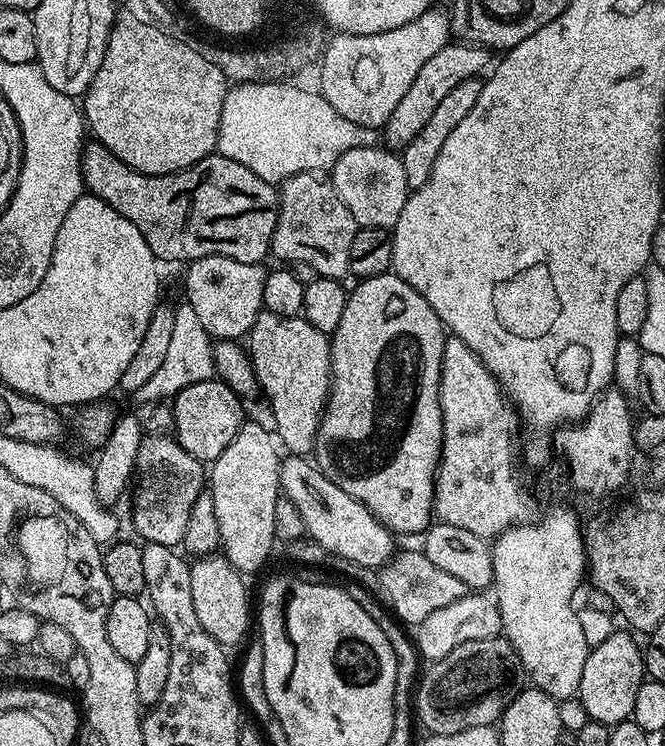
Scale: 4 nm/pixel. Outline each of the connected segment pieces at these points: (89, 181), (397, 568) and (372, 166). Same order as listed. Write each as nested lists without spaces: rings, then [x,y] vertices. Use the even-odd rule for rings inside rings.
[[[88,142],[82,154],[82,174],[84,187],[91,195],[102,198],[102,202],[114,206],[122,218],[130,218],[130,222],[138,226],[142,238],[146,238],[146,246],[150,246],[157,261],[191,262],[210,255],[222,255],[238,262],[258,264],[265,259],[264,255],[267,257],[272,251],[274,226],[278,222],[280,209],[277,185],[258,178],[258,174],[254,174],[254,170],[246,170],[246,166],[238,166],[234,158],[213,154],[180,172],[151,176],[126,166],[126,162],[110,154],[106,146]]]
[[[420,550],[397,551],[392,559],[379,569],[378,576],[381,592],[379,595],[383,603],[397,620],[405,625],[409,624],[408,626],[420,624],[422,618],[426,618],[433,610],[438,610],[441,606],[450,606],[450,602],[466,595],[465,586],[462,582],[458,582],[458,578],[446,574],[446,570],[442,570],[439,566],[434,566],[434,562],[430,562],[430,558],[426,558]]]
[[[384,146],[344,151],[342,158],[332,164],[330,183],[361,228],[392,229],[402,214],[402,206],[406,206],[410,191],[401,157]]]

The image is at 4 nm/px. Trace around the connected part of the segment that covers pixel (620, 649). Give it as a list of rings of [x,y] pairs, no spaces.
[[[613,631],[612,636],[606,638],[606,642],[589,651],[586,666],[582,666],[578,701],[580,700],[581,706],[584,707],[583,715],[587,719],[597,720],[609,726],[631,717],[638,686],[642,686],[646,678],[641,645],[636,645],[635,635],[624,632]]]

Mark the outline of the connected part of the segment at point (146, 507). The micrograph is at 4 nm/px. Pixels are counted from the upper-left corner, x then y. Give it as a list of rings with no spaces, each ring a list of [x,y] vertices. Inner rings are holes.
[[[145,435],[138,450],[134,491],[132,496],[132,524],[141,541],[167,548],[183,545],[186,526],[198,494],[206,488],[206,468],[194,454],[186,454],[171,435]]]

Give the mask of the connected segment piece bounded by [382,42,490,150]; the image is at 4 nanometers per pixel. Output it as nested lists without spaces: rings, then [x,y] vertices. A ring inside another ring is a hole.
[[[449,42],[444,48],[429,58],[422,65],[422,70],[415,75],[414,82],[410,85],[410,90],[406,91],[390,118],[382,127],[382,140],[389,149],[403,150],[412,139],[419,133],[426,122],[430,119],[430,114],[440,105],[442,98],[449,94],[454,86],[458,86],[464,79],[479,77],[483,68],[489,67],[489,49],[478,44],[466,44],[463,42]]]

